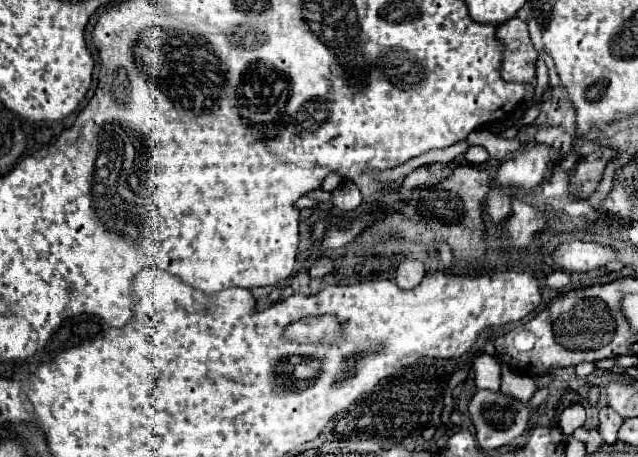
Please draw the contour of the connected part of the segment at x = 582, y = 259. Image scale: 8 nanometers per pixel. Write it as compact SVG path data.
M569 240L553 252L553 260L569 272L589 272L591 264L593 270L597 270L613 262L615 256L617 250L611 246L601 246L595 242L581 242L581 240Z

